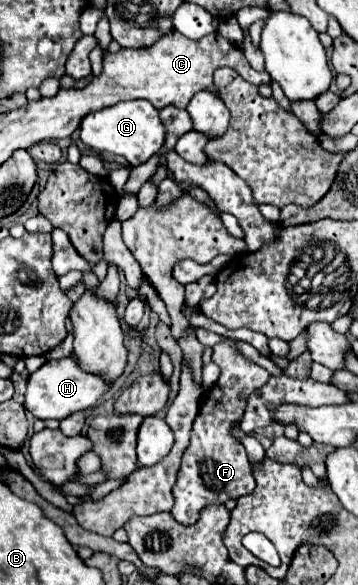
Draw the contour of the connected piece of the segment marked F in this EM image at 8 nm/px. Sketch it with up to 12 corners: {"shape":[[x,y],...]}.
{"shape":[[231,342],[213,346],[221,376],[183,452],[171,516],[255,488],[231,436],[245,398],[269,380]]}

